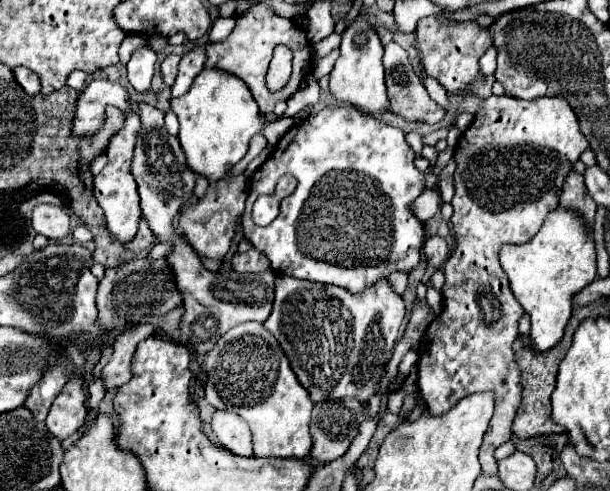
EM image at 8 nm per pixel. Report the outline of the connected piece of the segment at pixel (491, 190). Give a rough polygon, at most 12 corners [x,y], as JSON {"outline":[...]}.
{"outline":[[563,99],[481,101],[455,149],[445,309],[419,345],[433,417],[495,393],[511,441],[533,239],[589,141]]}

